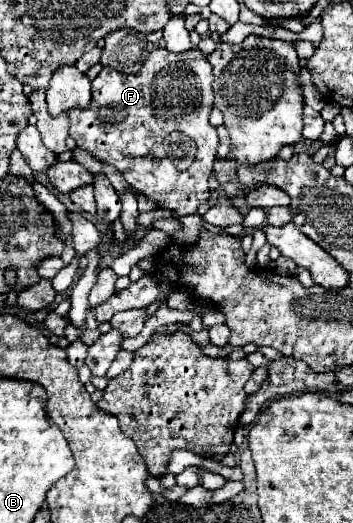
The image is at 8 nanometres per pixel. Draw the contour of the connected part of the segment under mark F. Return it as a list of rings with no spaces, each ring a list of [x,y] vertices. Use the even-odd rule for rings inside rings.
[[[154,48],[146,60],[146,64],[140,68],[138,74],[122,74],[114,68],[102,68],[102,72],[92,80],[92,104],[88,108],[72,108],[68,112],[70,116],[70,136],[76,140],[78,148],[88,150],[94,158],[98,158],[104,164],[114,166],[122,172],[124,180],[146,198],[152,198],[160,208],[172,210],[176,216],[188,216],[198,210],[200,204],[208,202],[210,188],[208,178],[212,174],[212,164],[216,160],[216,146],[218,146],[218,134],[216,128],[208,122],[214,94],[212,94],[212,66],[208,64],[204,52],[200,48],[192,48],[188,52],[172,54],[166,48]],[[170,132],[182,132],[190,136],[196,146],[196,158],[192,166],[184,172],[180,172],[168,156],[162,152],[162,140]],[[152,158],[160,158],[160,164],[154,166]]]

